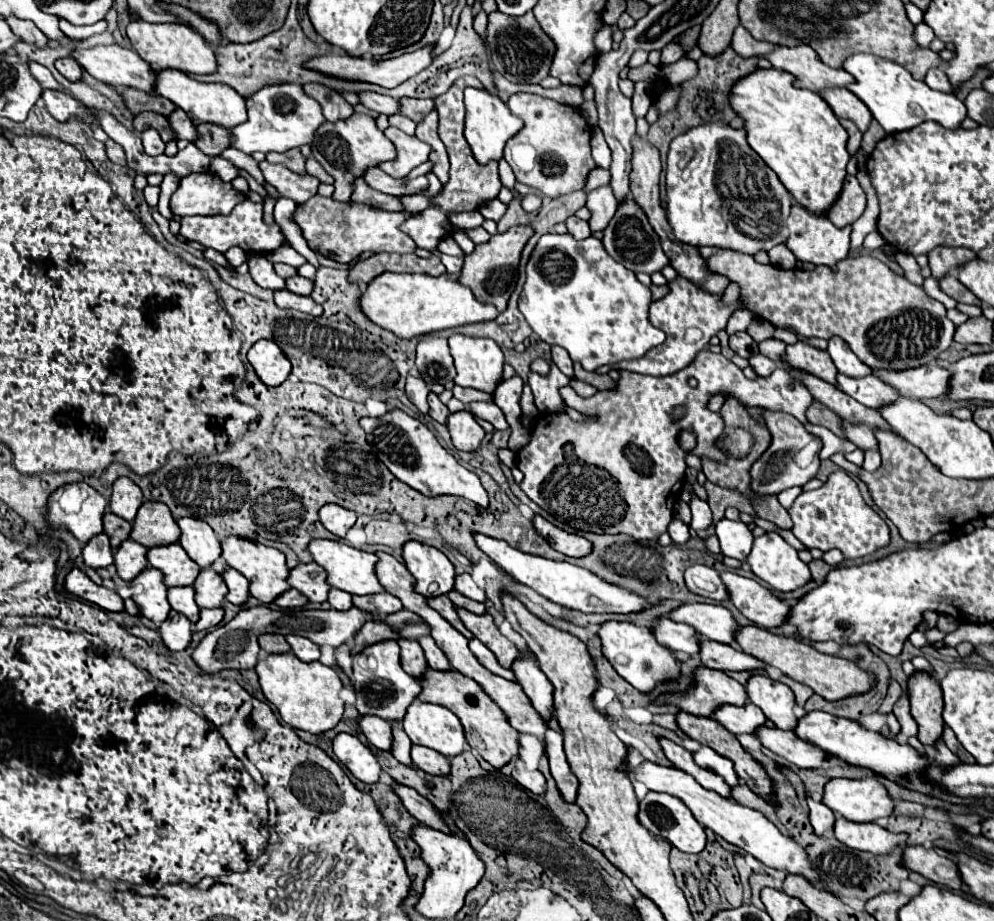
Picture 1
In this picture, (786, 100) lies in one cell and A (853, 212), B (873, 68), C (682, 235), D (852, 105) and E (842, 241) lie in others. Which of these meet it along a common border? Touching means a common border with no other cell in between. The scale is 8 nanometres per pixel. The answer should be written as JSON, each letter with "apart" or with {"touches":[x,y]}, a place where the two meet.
{"A":{"touches":[837,197]},"B":"apart","C":{"touches":[767,166]},"D":{"touches":[829,106]},"E":{"touches":[809,211]}}

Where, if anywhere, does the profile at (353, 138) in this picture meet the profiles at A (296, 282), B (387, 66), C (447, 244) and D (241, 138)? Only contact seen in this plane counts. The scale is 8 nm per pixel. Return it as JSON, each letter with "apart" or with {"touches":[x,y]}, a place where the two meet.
{"A":"apart","B":"apart","C":"apart","D":{"touches":[315,133]}}

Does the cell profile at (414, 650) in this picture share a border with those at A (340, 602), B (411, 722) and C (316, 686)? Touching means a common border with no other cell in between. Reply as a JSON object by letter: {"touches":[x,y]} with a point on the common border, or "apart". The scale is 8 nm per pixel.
{"A":"apart","B":"apart","C":"apart"}

